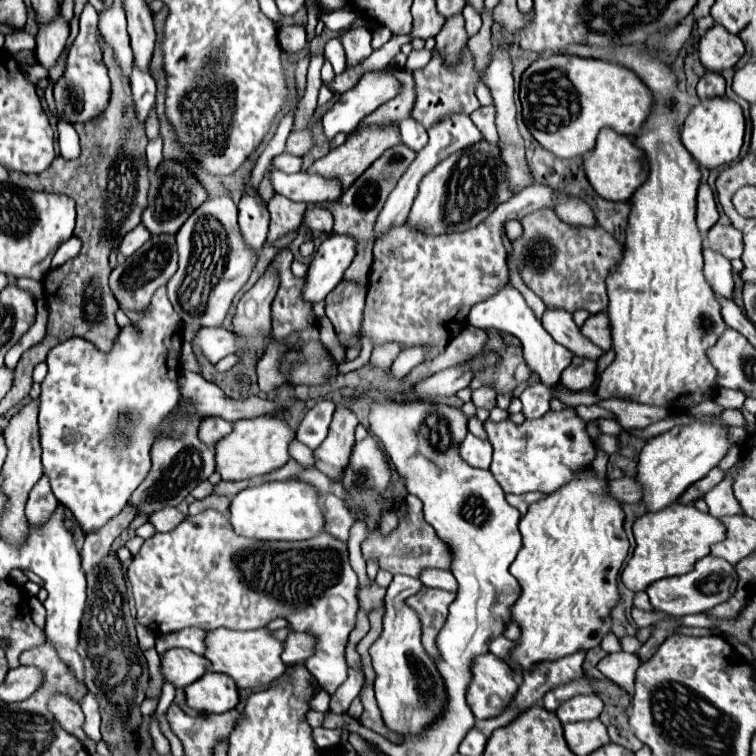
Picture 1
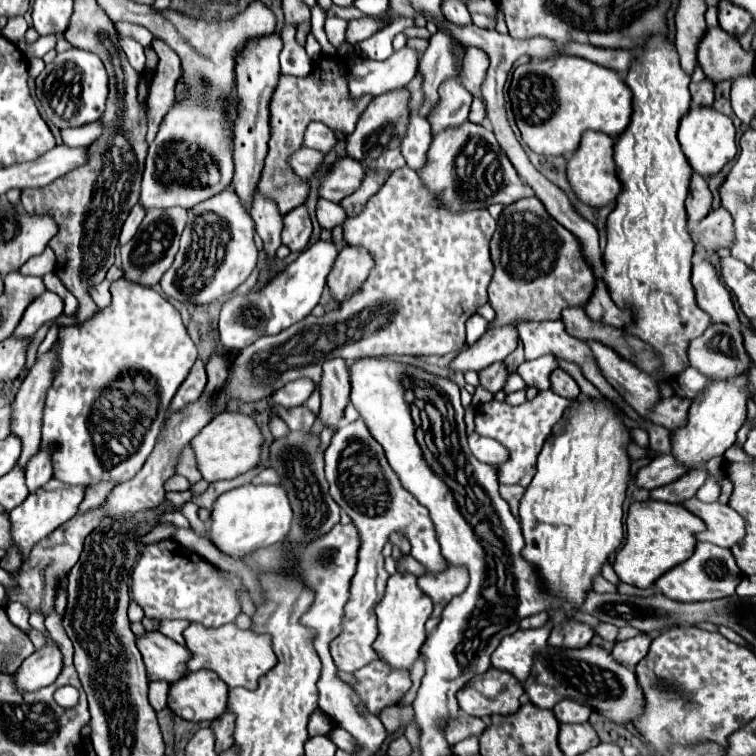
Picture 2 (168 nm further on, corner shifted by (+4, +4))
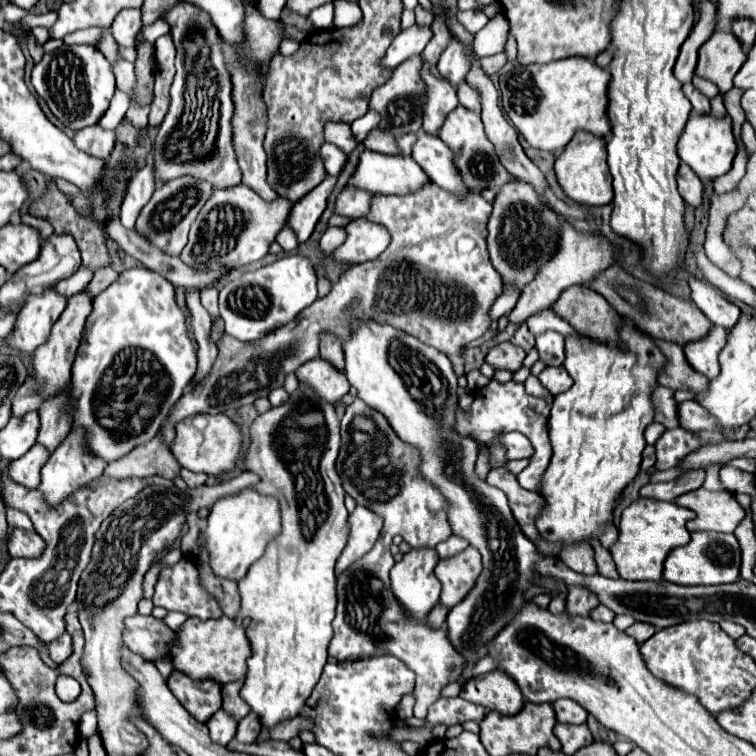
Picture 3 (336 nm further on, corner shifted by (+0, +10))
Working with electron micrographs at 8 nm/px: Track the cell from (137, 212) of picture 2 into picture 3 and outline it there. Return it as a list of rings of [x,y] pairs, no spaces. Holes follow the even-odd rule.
[[[148,156],[146,168],[138,170],[136,176],[128,184],[128,194],[122,202],[122,214],[120,214],[120,222],[124,224],[124,228],[134,230],[136,218],[140,210],[144,208],[144,204],[148,204],[148,200],[152,198],[154,188],[156,188],[156,182],[154,182],[154,172],[152,172],[152,156]]]

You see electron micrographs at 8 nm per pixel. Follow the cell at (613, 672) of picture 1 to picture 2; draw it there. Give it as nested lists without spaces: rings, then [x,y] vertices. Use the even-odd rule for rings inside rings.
[[[638,634],[634,638],[628,638],[628,640],[622,640],[622,642],[616,642],[614,644],[614,650],[612,650],[612,656],[628,666],[628,668],[634,668],[646,654],[648,654],[648,648],[650,648],[650,642],[652,638],[648,634]]]

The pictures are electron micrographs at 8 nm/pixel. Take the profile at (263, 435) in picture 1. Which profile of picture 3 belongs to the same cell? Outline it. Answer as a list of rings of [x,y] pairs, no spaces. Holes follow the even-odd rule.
[[[206,414],[204,420],[206,420],[204,428],[198,428],[198,424],[194,424],[192,418],[188,418],[176,426],[176,438],[170,446],[172,454],[176,456],[176,460],[184,468],[188,468],[192,472],[204,472],[208,476],[220,476],[224,472],[234,470],[238,460],[242,458],[240,426],[232,418],[228,418],[226,414],[216,414],[216,416]]]

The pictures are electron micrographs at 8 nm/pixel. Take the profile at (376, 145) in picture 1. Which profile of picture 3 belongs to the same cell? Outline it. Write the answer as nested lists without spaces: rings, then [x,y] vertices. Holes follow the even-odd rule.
[[[420,56],[406,60],[392,72],[390,80],[384,86],[374,90],[374,94],[370,98],[370,110],[380,112],[380,116],[382,116],[382,128],[384,130],[392,128],[394,136],[398,130],[398,138],[404,134],[410,134],[410,132],[420,132],[420,128],[422,128],[422,106],[424,106],[424,88],[426,86],[420,78],[420,68],[422,68]]]

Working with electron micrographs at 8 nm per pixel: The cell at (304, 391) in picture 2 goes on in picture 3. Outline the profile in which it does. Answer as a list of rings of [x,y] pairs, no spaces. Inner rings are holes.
[[[322,358],[302,364],[296,370],[296,378],[328,402],[338,402],[344,394],[348,394],[348,388],[350,388],[346,376],[336,368],[324,364]]]

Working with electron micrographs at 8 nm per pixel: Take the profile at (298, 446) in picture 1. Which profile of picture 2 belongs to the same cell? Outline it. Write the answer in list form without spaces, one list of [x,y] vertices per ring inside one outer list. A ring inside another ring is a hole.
[[[270,416],[268,426],[270,426],[270,432],[274,438],[284,438],[284,434],[288,432],[288,426],[284,426],[284,422],[278,416]]]

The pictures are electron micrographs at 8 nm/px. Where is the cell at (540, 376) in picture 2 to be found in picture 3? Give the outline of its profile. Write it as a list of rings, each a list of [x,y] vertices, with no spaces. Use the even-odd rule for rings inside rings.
[[[546,332],[536,336],[536,350],[540,360],[546,366],[562,366],[564,364],[564,338],[558,332]]]

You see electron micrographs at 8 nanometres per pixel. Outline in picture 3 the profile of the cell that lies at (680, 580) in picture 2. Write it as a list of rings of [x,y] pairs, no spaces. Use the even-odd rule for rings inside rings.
[[[692,532],[690,544],[682,548],[674,548],[666,562],[662,578],[680,584],[680,586],[716,586],[716,584],[732,584],[740,578],[740,544],[734,534],[720,532]]]

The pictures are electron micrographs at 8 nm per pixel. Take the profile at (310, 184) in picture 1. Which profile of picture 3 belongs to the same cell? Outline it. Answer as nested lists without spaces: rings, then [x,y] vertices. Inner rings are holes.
[[[364,150],[348,186],[372,194],[408,194],[418,190],[424,180],[428,180],[428,176],[410,156],[384,156]]]

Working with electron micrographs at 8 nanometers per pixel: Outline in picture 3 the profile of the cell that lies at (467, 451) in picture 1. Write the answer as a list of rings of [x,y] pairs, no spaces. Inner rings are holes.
[[[520,432],[500,434],[498,436],[498,444],[502,448],[506,448],[506,458],[508,460],[520,460],[520,458],[532,456],[532,444],[530,444],[530,440],[524,434],[520,434]]]

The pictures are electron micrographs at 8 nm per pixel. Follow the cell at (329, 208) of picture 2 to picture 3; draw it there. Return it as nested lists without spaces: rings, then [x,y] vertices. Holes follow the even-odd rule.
[[[344,188],[336,202],[334,202],[334,214],[338,216],[346,216],[350,220],[356,220],[356,218],[362,218],[366,212],[368,212],[368,204],[370,204],[370,198],[374,194],[368,194],[368,192],[362,192],[358,188]]]

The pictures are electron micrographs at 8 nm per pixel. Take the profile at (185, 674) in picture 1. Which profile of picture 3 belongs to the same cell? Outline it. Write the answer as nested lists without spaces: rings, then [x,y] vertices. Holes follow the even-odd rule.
[[[136,614],[124,620],[124,624],[124,644],[148,662],[170,656],[170,648],[178,644],[176,632],[170,630],[164,620],[158,620],[154,616]]]

